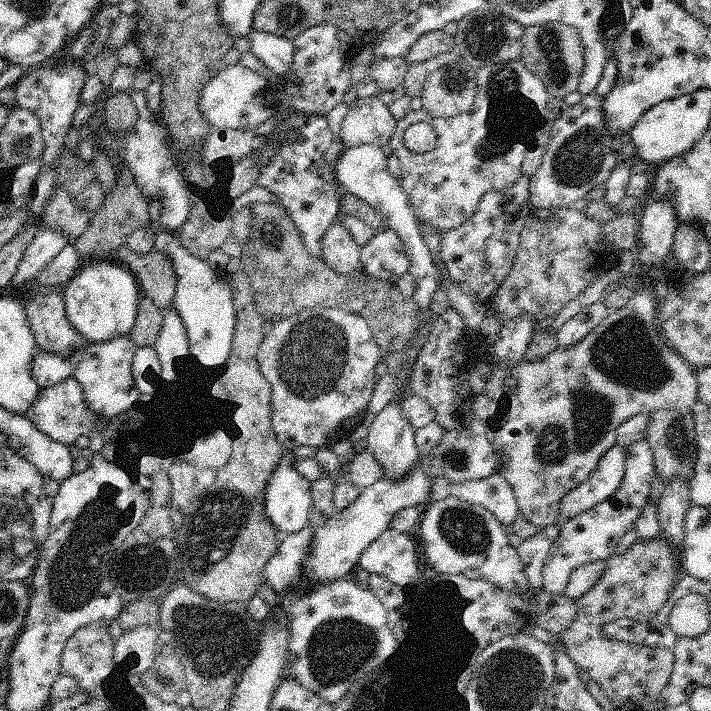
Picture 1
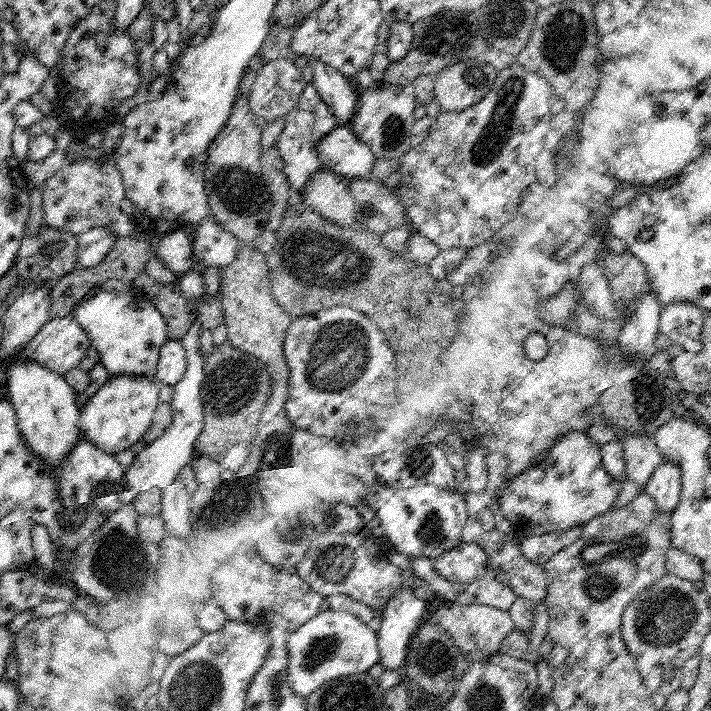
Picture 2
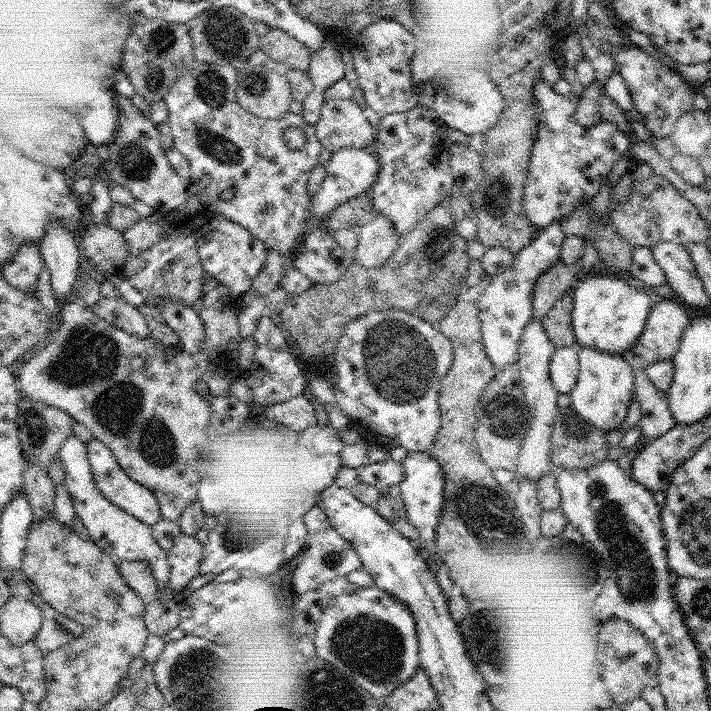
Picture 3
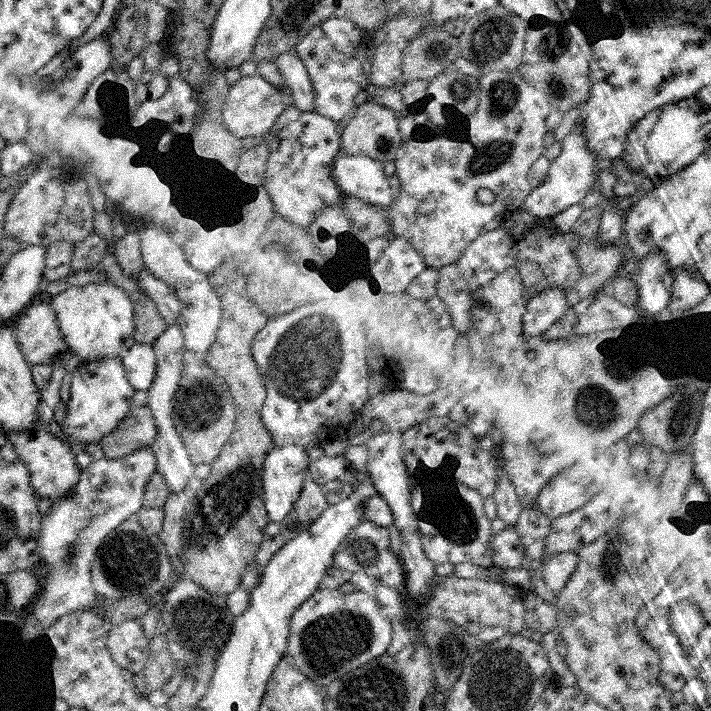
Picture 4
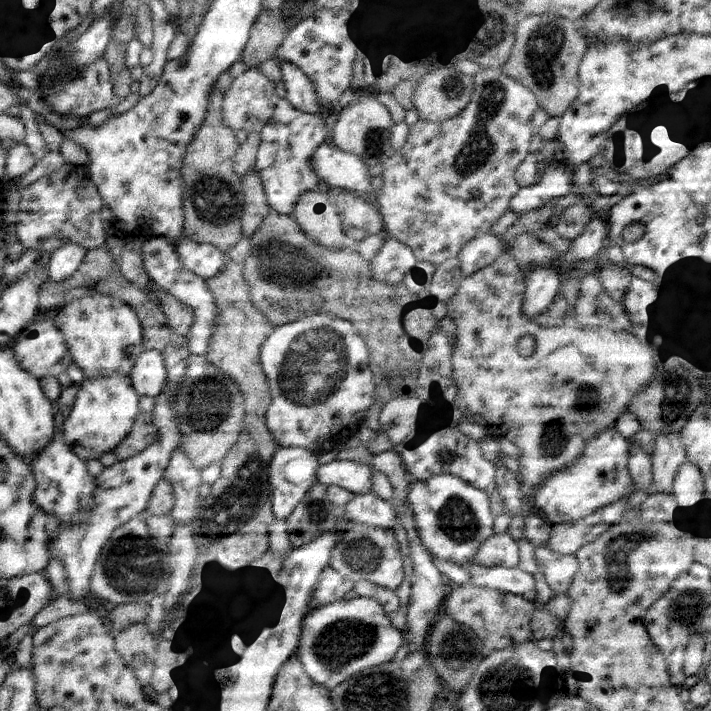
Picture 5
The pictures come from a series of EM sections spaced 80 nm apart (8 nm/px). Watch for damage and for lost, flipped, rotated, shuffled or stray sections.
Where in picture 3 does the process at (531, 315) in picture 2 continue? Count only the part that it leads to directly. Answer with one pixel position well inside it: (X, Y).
(140, 398)

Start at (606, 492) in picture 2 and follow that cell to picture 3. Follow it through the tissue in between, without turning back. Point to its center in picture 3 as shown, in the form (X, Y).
(133, 498)

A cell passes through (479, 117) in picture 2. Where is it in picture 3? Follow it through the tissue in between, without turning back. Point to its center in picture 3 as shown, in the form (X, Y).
(227, 147)

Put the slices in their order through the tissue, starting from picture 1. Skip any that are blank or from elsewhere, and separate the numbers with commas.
1, 3, 4, 5, 2

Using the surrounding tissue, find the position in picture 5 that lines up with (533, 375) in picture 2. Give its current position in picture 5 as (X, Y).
(522, 373)

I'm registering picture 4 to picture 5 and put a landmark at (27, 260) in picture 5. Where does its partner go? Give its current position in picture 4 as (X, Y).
(20, 255)

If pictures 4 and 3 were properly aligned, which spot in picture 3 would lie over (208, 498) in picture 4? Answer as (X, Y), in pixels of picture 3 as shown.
(495, 503)

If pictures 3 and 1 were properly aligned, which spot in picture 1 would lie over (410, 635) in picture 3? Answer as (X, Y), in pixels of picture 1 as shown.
(300, 635)

